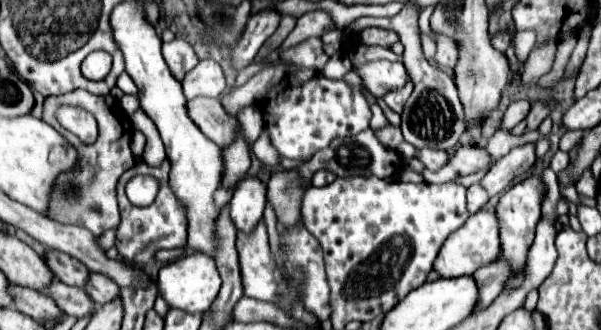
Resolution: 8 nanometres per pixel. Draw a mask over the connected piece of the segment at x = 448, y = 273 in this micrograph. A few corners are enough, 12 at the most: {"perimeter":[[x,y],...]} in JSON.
{"perimeter":[[472,214],[442,244],[434,270],[472,276],[500,254],[496,214]]}

